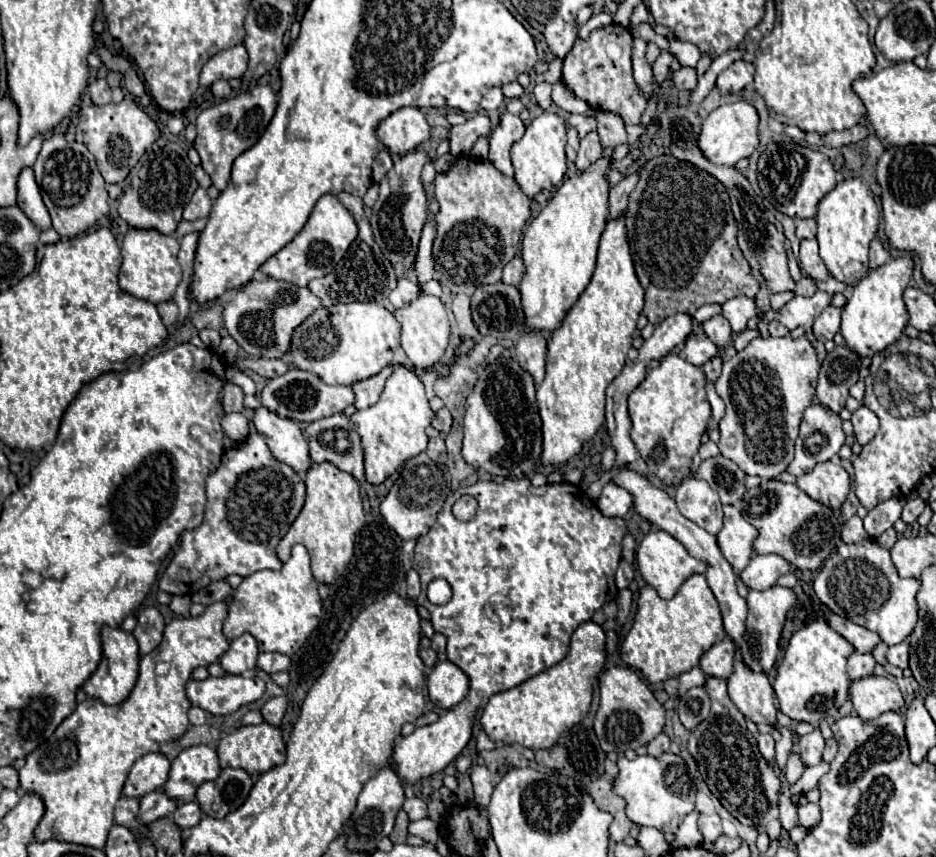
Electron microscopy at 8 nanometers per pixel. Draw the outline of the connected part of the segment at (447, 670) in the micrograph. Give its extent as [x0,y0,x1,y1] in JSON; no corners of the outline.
[427,660,469,710]

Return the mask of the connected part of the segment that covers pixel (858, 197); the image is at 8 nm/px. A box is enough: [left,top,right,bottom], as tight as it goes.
[815,178,881,284]

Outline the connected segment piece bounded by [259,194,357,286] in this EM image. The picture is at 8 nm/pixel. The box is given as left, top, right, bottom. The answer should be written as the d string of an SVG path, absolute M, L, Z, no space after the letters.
M325 194L315 204L307 224L301 228L301 232L285 244L277 254L273 254L259 270L275 280L285 280L295 286L307 286L313 278L327 276L343 258L349 244L357 236L357 224L353 216L349 216L349 210L337 200L333 194Z

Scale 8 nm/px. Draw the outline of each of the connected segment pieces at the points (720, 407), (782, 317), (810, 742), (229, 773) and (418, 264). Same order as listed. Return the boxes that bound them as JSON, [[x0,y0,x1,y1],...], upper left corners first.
[[705,380,725,422],[775,290,831,330],[799,726,825,766],[197,768,253,818],[415,216,435,286]]

